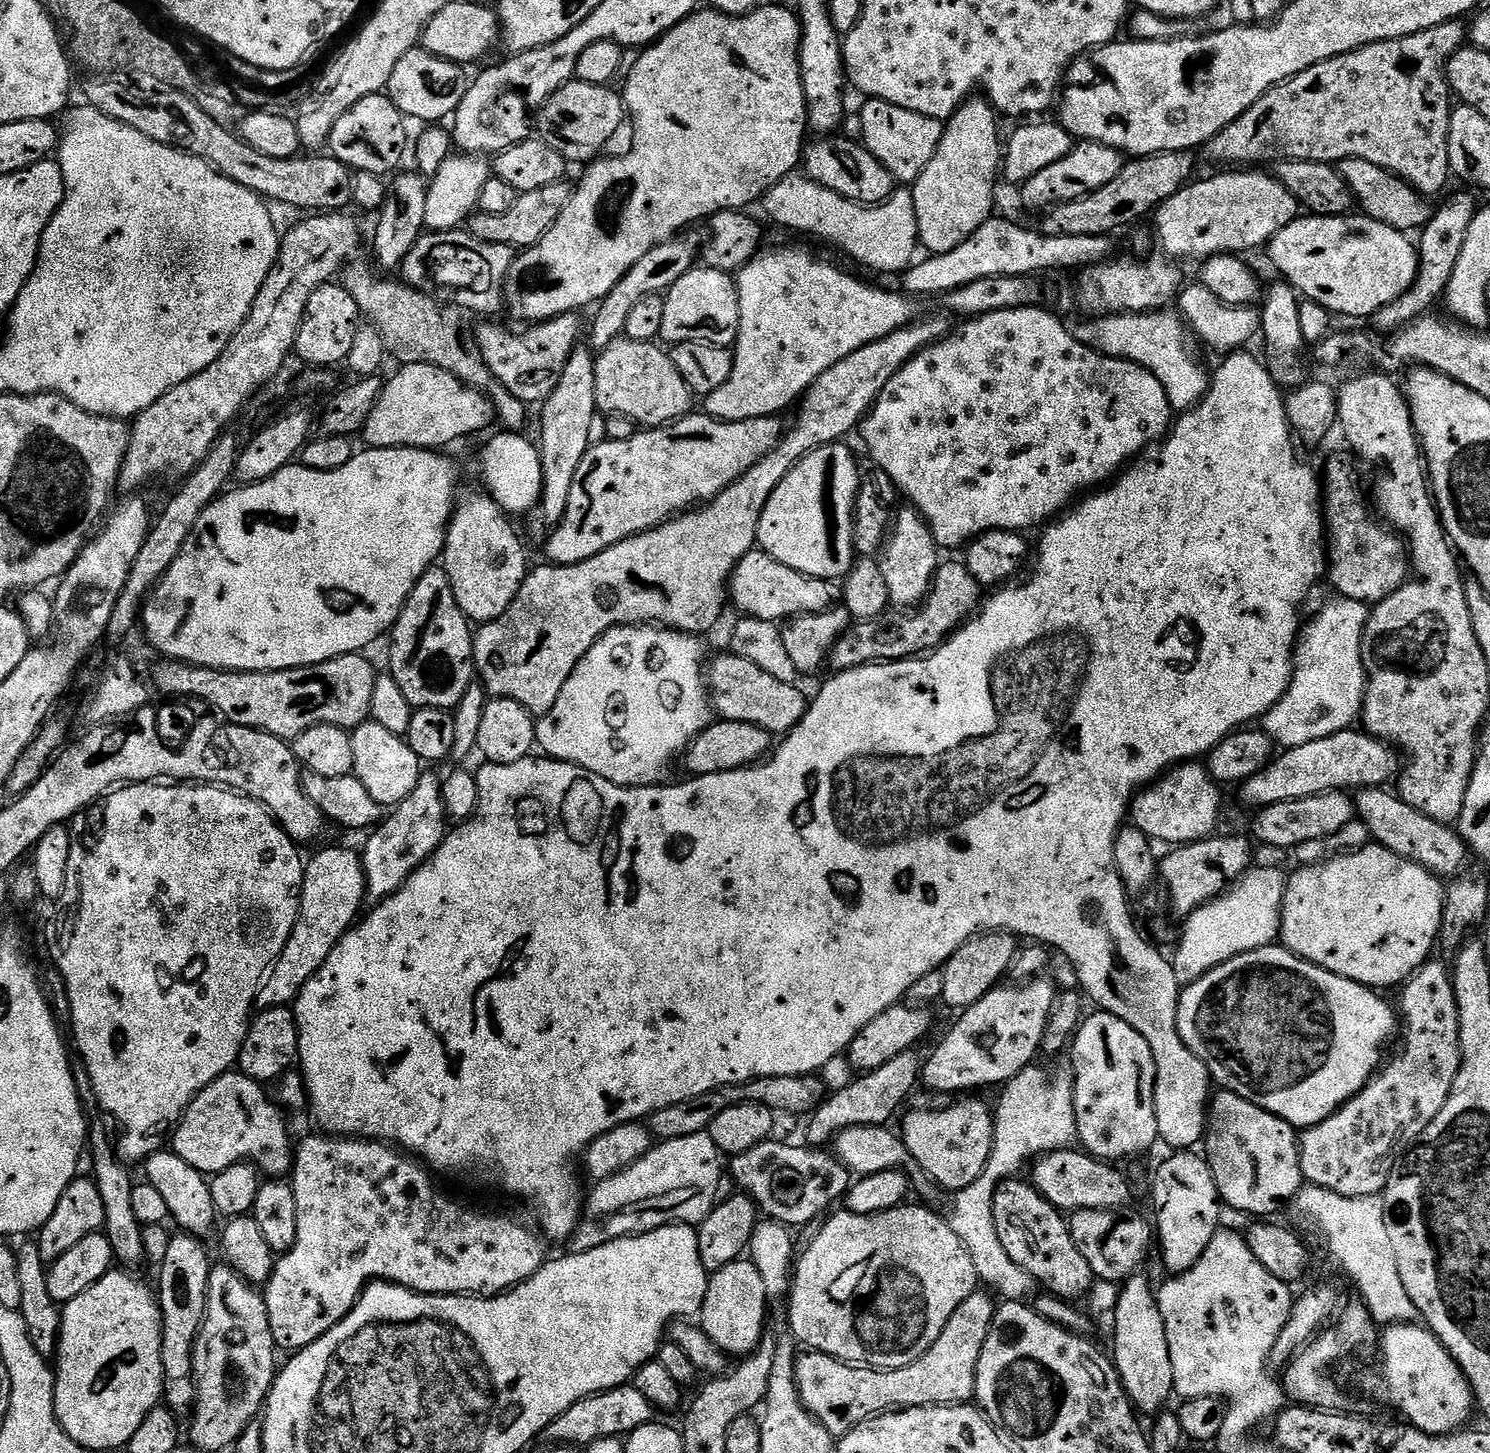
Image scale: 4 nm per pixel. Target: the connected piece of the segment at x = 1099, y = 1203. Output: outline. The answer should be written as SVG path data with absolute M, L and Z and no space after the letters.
M1061 1150L1041 1156L1031 1165L1030 1182L1049 1202L1065 1214L1077 1210L1123 1209L1132 1196L1128 1180L1119 1172L1119 1167L1105 1162L1087 1151Z

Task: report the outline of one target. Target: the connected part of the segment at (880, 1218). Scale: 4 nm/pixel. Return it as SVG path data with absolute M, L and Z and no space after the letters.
M920 1206L924 1208L908 1207L891 1208L885 1212L866 1214L865 1216L847 1210L833 1211L819 1225L819 1227L821 1226L820 1233L809 1242L808 1249L805 1252L803 1249L798 1261L795 1263L792 1291L790 1299L787 1301L787 1304L789 1303L788 1324L792 1327L793 1332L791 1332L791 1335L805 1349L833 1356L835 1360L843 1360L845 1364L879 1368L881 1370L910 1366L910 1362L922 1358L922 1354L926 1354L926 1350L930 1350L930 1346L934 1346L934 1342L938 1342L938 1334L942 1334L942 1330L946 1330L954 1310L958 1310L958 1306L962 1306L962 1302L966 1302L966 1298L970 1298L977 1292L978 1277L974 1270L974 1262L970 1262L970 1254L966 1250L966 1246L962 1246L958 1234L954 1234L954 1230L948 1225L947 1219L943 1215L939 1216L936 1210L928 1206Z

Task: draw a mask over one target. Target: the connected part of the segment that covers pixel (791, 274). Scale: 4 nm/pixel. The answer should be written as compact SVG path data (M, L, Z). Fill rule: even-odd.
M767 248L757 252L756 257L734 276L738 290L738 310L740 311L738 334L732 353L734 370L730 370L730 378L726 378L726 382L722 382L722 386L718 386L718 390L714 390L714 394L703 397L702 400L703 411L714 417L715 420L742 422L783 413L783 408L790 407L792 403L793 407L808 391L808 387L822 374L826 374L826 370L830 370L830 366L834 366L834 362L842 362L842 358L854 354L854 350L862 350L862 346L866 346L870 342L878 342L882 338L886 338L886 334L894 334L894 330L912 323L918 316L917 301L903 291L887 292L884 288L875 288L874 285L867 284L866 281L859 280L858 277L851 276L850 273L843 272L840 268L835 268L828 260L815 260L814 257L808 256L808 252L804 248Z

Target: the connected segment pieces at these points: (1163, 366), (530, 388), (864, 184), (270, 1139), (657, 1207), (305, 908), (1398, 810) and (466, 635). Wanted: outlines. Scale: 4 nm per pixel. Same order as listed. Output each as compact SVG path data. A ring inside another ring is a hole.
M1175 311L1121 312L1084 323L1088 324L1075 329L1077 340L1082 341L1088 348L1095 348L1104 356L1129 360L1147 368L1156 375L1158 382L1162 382L1177 413L1183 414L1195 408L1208 393L1210 372L1209 369L1204 369L1204 364L1200 361L1200 352L1196 349L1197 337Z
M575 312L555 316L553 320L532 322L521 332L515 332L504 324L480 324L476 328L475 347L492 371L497 384L512 396L517 396L526 406L543 405L544 399L558 386L558 378L570 358L570 354L581 343L580 331L586 324Z
M840 134L816 138L813 144L811 141L803 153L802 168L816 184L826 186L834 190L834 194L842 194L842 198L859 204L880 204L889 200L898 187L890 170L886 170L886 166L882 166L882 162L878 162L878 158L874 158L874 154L870 154L863 143L849 140Z
M229 1070L225 1072L223 1076L218 1077L214 1082L210 1082L210 1086L203 1088L203 1090L201 1090L199 1094L192 1099L192 1105L185 1110L183 1116L180 1117L178 1123L175 1125L174 1131L176 1131L176 1133L173 1134L172 1140L170 1136L171 1151L176 1152L178 1154L178 1158L183 1158L186 1162L190 1162L190 1166L194 1166L194 1170L198 1170L199 1172L205 1174L215 1174L217 1172L221 1172L222 1170L229 1168L232 1164L251 1162L256 1165L257 1169L259 1169L259 1171L263 1173L265 1177L287 1177L292 1171L292 1162L294 1159L294 1140L291 1140L291 1138L288 1137L288 1128L286 1125L284 1125L283 1114L285 1115L285 1113L282 1111L281 1105L277 1103L273 1097L272 1101L271 1098L264 1093L264 1088L265 1085L261 1083L261 1081L252 1080L239 1070Z
M699 1132L698 1134L690 1134L690 1138L674 1138L673 1140L666 1140L657 1143L651 1148L642 1158L638 1158L638 1162L634 1162L634 1166L630 1166L626 1170L614 1173L610 1178L599 1181L595 1185L593 1192L589 1191L586 1196L586 1203L582 1209L580 1217L580 1225L570 1237L570 1248L573 1252L585 1252L586 1250L594 1250L598 1246L606 1246L606 1242L614 1242L623 1236L637 1236L643 1232L649 1232L655 1228L661 1228L667 1224L691 1224L698 1226L703 1220L712 1213L712 1209L718 1203L720 1192L720 1160L722 1161L722 1154L718 1150L718 1146L714 1146L714 1138L710 1138L707 1132Z
M324 848L313 860L305 863L304 884L300 888L300 913L282 954L260 985L255 1002L257 1009L283 1008L295 1001L302 986L318 974L322 962L330 958L334 946L338 946L348 929L357 923L361 915L360 907L366 901L367 887L362 856L357 849L355 852L352 848Z
M1387 787L1362 788L1355 793L1354 803L1359 819L1364 822L1370 833L1371 839L1389 848L1407 860L1413 860L1423 868L1429 868L1435 876L1441 878L1456 878L1465 871L1464 868L1470 861L1468 845L1464 843L1455 827L1438 822L1422 810L1414 810L1395 791L1387 792Z
M443 567L428 568L426 574L418 578L402 614L396 620L396 625L392 627L390 633L390 641L392 640L390 674L394 682L398 682L402 694L406 694L406 702L410 702L413 709L446 708L452 710L458 702L462 702L466 690L474 682L473 635L473 625L462 610L462 606L458 606L458 598L454 598L450 578L444 573Z

